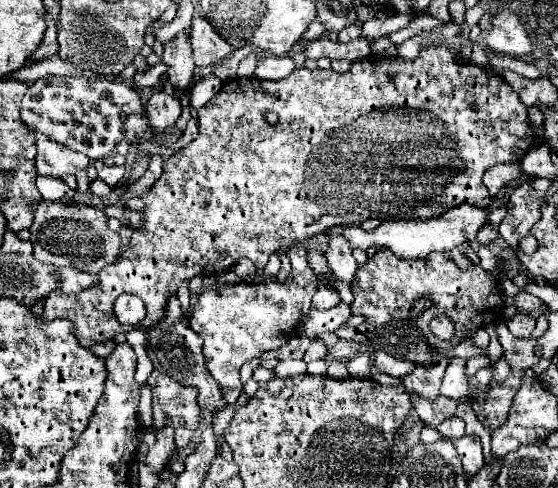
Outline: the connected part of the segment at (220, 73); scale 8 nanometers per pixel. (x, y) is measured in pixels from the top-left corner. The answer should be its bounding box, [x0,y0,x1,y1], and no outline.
[213,45,262,81]

